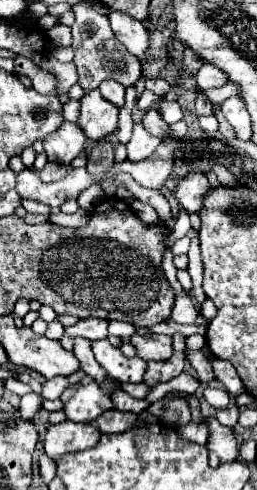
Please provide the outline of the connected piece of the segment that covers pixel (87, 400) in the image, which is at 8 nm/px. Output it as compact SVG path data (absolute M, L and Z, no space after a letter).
M94 381L78 387L78 391L64 403L64 413L74 423L90 423L110 409L114 409L112 397L104 393Z

